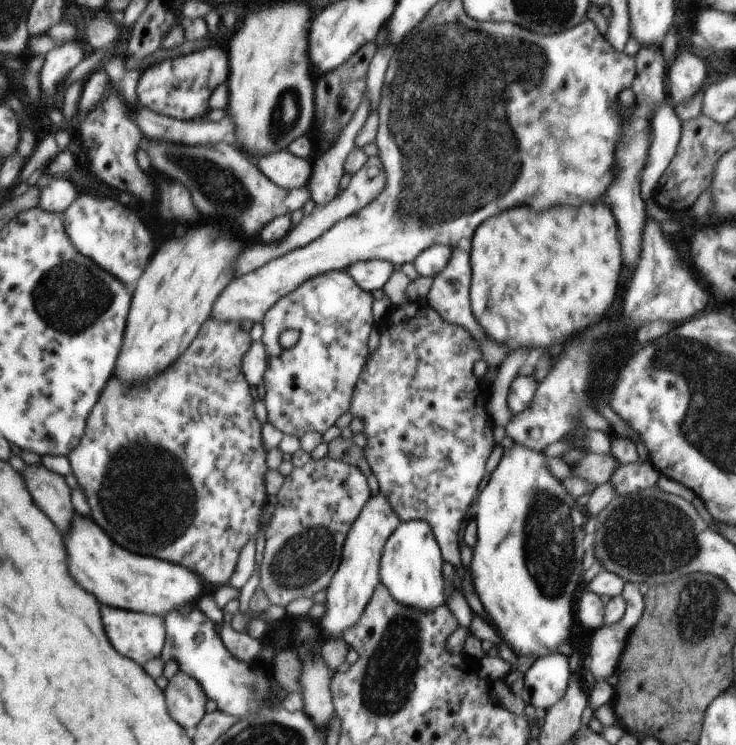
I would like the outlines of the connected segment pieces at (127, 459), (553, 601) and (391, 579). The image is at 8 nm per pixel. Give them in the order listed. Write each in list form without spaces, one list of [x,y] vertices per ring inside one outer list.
[[[210,317],[185,352],[185,356],[181,356],[177,364],[173,364],[175,366],[173,370],[169,368],[169,374],[165,374],[165,378],[159,378],[157,382],[149,382],[149,388],[147,386],[127,388],[119,380],[109,382],[109,390],[105,390],[105,394],[101,396],[101,402],[97,402],[97,410],[92,410],[93,414],[89,416],[89,430],[85,432],[85,440],[81,440],[79,446],[67,457],[71,460],[73,472],[81,488],[87,494],[87,500],[91,502],[95,522],[99,522],[99,526],[109,534],[109,538],[113,538],[117,544],[125,546],[131,552],[185,566],[197,572],[206,584],[213,588],[230,582],[235,574],[241,551],[259,532],[261,514],[267,504],[265,474],[270,468],[267,462],[268,451],[265,450],[265,444],[263,444],[263,422],[259,422],[255,414],[255,404],[253,404],[255,400],[251,396],[251,385],[247,382],[242,367],[243,359],[252,343],[253,338],[250,332],[243,331],[241,324],[219,322]]]
[[[515,442],[510,448],[503,448],[499,462],[481,488],[481,494],[477,495],[473,514],[476,541],[469,564],[473,590],[496,634],[516,656],[533,656],[535,659],[559,652],[561,644],[573,639],[571,602],[583,574],[581,542],[583,522],[587,519],[582,508],[575,508],[571,494],[543,466],[542,452]]]
[[[423,520],[400,522],[391,532],[379,558],[379,585],[389,590],[395,602],[401,602],[403,606],[409,606],[421,612],[431,612],[443,604],[443,598],[445,598],[443,594],[445,586],[441,578],[443,560],[439,556],[437,543],[432,527]]]

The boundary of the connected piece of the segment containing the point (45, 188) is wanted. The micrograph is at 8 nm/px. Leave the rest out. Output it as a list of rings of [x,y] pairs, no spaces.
[[[44,174],[37,182],[39,190],[39,208],[45,212],[64,212],[78,199],[80,193],[70,179]]]

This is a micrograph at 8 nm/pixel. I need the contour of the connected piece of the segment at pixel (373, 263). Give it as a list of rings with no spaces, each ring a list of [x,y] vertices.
[[[365,260],[365,262],[355,262],[344,271],[361,290],[370,293],[383,288],[389,276],[393,274],[393,266],[391,262],[384,260]]]

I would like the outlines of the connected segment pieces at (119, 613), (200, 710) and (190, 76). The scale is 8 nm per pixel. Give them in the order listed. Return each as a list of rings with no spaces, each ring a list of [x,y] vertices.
[[[101,606],[101,612],[105,614],[105,628],[109,630],[109,640],[113,642],[113,646],[117,646],[117,650],[121,650],[121,654],[141,662],[143,666],[162,655],[168,641],[166,620],[163,617],[130,610],[119,610],[119,608],[111,608],[111,606]]]
[[[179,671],[168,681],[169,712],[181,726],[196,728],[199,726],[205,712],[208,696],[201,686],[201,682],[185,672]]]
[[[207,48],[165,59],[151,65],[139,80],[139,100],[145,108],[177,120],[203,118],[209,112],[209,98],[217,86],[229,80],[229,56],[221,48]]]

